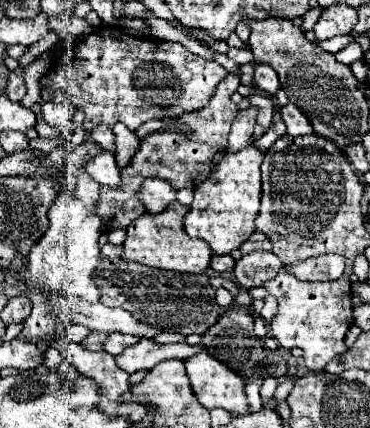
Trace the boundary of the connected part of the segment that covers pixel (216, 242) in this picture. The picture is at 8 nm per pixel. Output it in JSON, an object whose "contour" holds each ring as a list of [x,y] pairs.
{"contour":[[[255,146],[243,148],[239,154],[225,154],[207,180],[195,188],[195,200],[185,216],[185,232],[191,238],[205,240],[219,256],[237,250],[255,232],[261,200],[261,162],[263,152],[255,150]]]}

